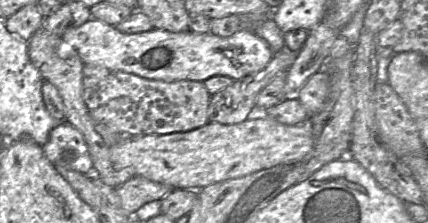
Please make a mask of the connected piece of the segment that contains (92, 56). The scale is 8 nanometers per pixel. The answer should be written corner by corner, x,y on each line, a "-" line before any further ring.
90,19
83,25
66,31
61,39
77,53
85,65
99,65
109,70
165,82
203,82
212,76
242,80
246,76
254,77
267,66
274,55
266,40
244,29
229,37
220,37
211,32
199,34
188,30
174,33
156,28
127,34
103,21

